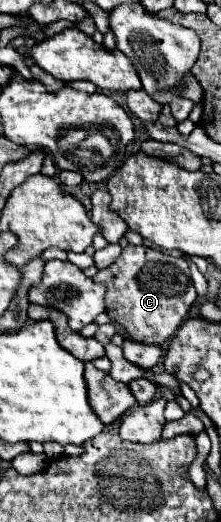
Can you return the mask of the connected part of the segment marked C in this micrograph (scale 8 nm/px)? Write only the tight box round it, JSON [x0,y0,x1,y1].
[94,245,198,345]

